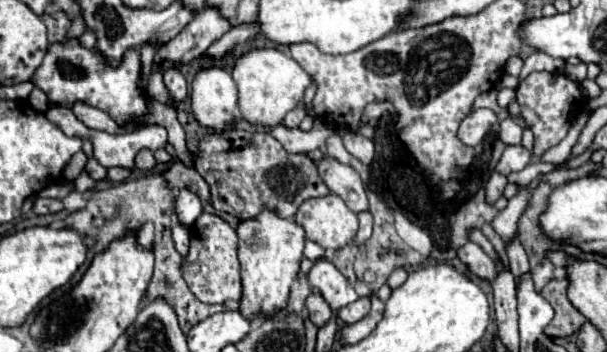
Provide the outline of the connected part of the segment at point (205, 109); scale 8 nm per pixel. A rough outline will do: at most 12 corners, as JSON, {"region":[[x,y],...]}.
{"region":[[213,65],[193,77],[193,113],[225,129],[237,111],[233,77]]}

